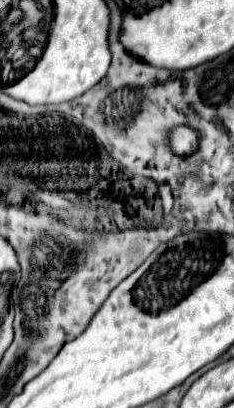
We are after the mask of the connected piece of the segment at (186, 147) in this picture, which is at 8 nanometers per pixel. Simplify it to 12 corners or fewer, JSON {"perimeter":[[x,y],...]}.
{"perimeter":[[191,126],[167,132],[169,148],[179,158],[195,154],[201,134]]}

